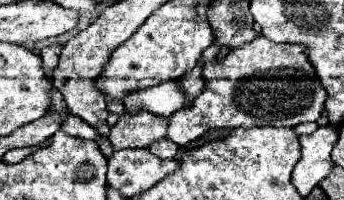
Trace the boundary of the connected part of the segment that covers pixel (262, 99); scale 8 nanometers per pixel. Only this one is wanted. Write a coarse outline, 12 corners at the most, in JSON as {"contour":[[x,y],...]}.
{"contour":[[258,36],[204,66],[168,118],[186,148],[216,128],[316,122],[304,44]]}

